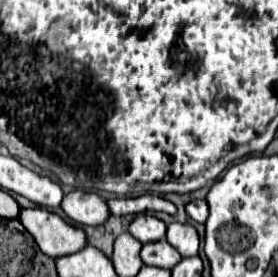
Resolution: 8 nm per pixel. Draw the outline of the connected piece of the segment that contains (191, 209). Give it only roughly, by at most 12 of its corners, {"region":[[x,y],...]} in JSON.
{"region":[[194,199],[186,205],[186,213],[196,223],[206,223],[206,201]]}

